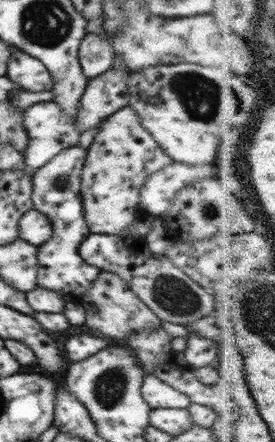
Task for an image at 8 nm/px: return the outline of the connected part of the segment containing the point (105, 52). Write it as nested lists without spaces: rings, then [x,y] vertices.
[[[86,33],[79,48],[78,59],[88,80],[100,75],[104,76],[115,62],[112,37],[108,34]]]

